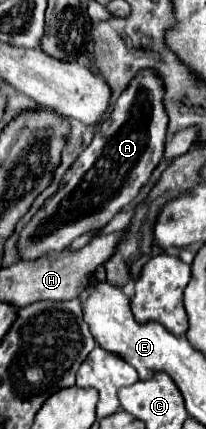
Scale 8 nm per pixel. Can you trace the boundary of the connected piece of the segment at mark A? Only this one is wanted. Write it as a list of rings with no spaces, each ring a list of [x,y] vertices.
[[[150,69],[136,75],[116,101],[110,117],[100,125],[92,143],[66,171],[58,191],[46,199],[22,229],[18,239],[20,259],[32,261],[50,251],[66,249],[76,237],[102,229],[138,195],[164,153],[168,115],[162,107],[162,95],[164,85]]]

